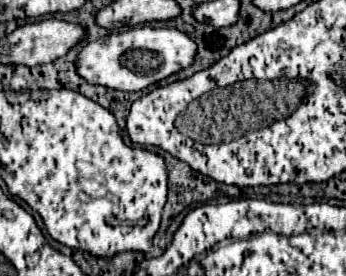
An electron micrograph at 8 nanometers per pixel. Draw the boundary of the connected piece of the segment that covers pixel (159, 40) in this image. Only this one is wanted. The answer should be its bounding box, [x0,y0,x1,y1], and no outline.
[76,26,196,92]

